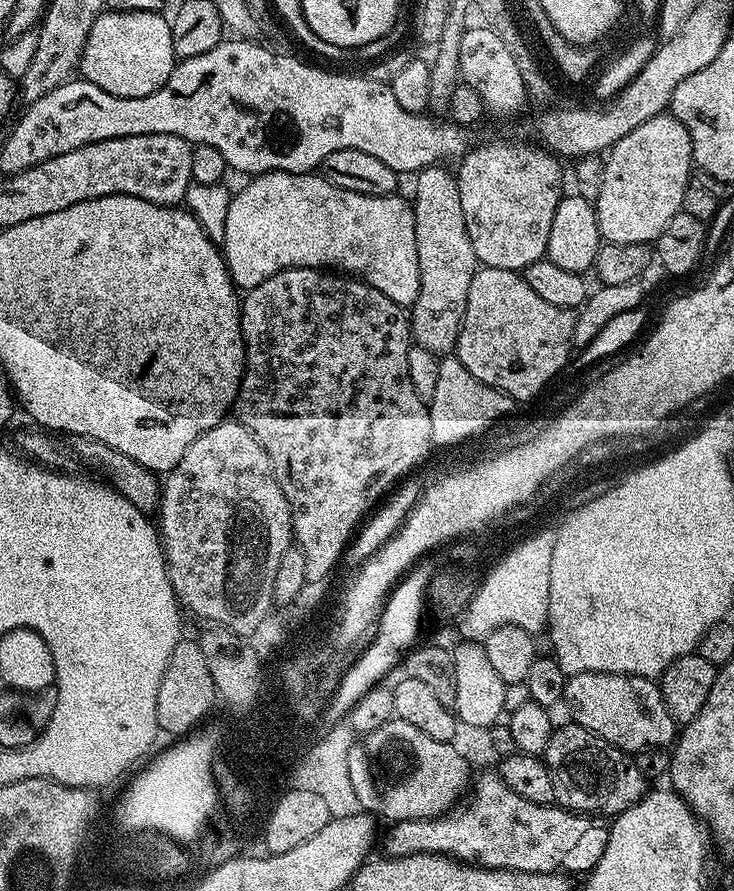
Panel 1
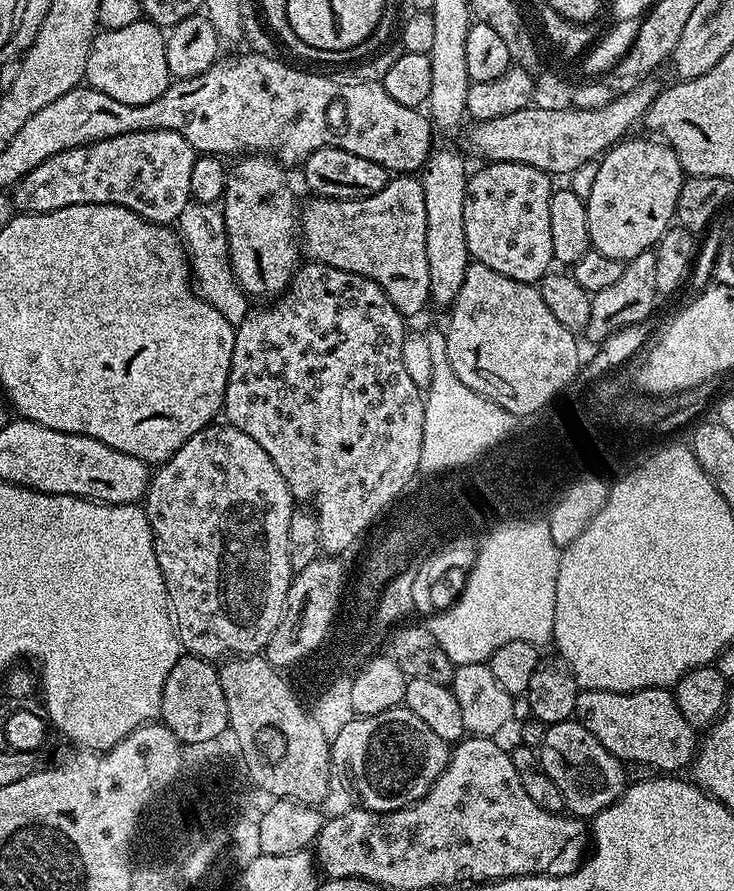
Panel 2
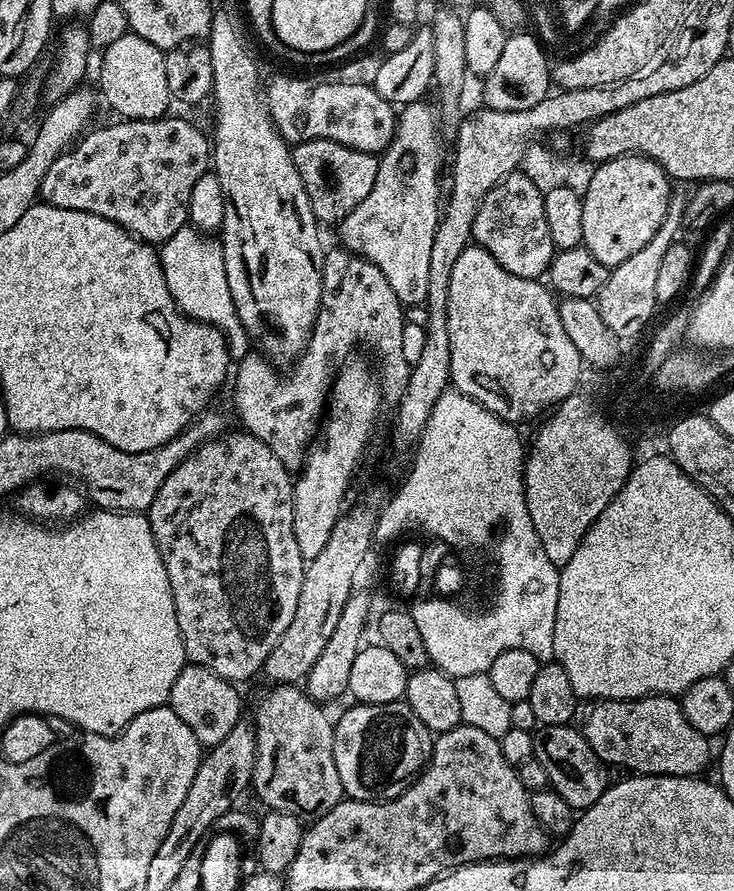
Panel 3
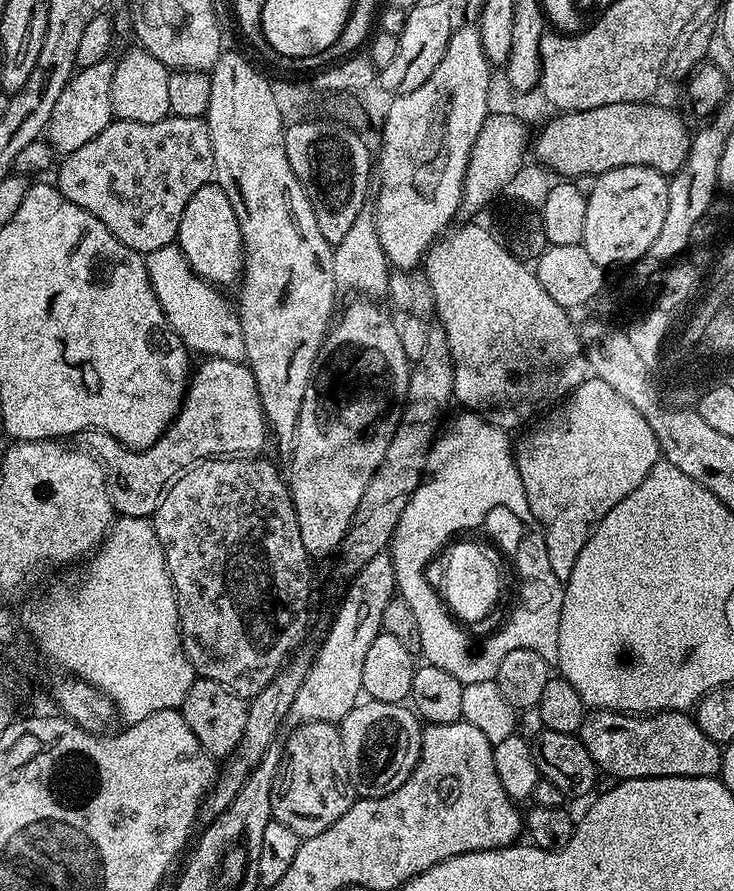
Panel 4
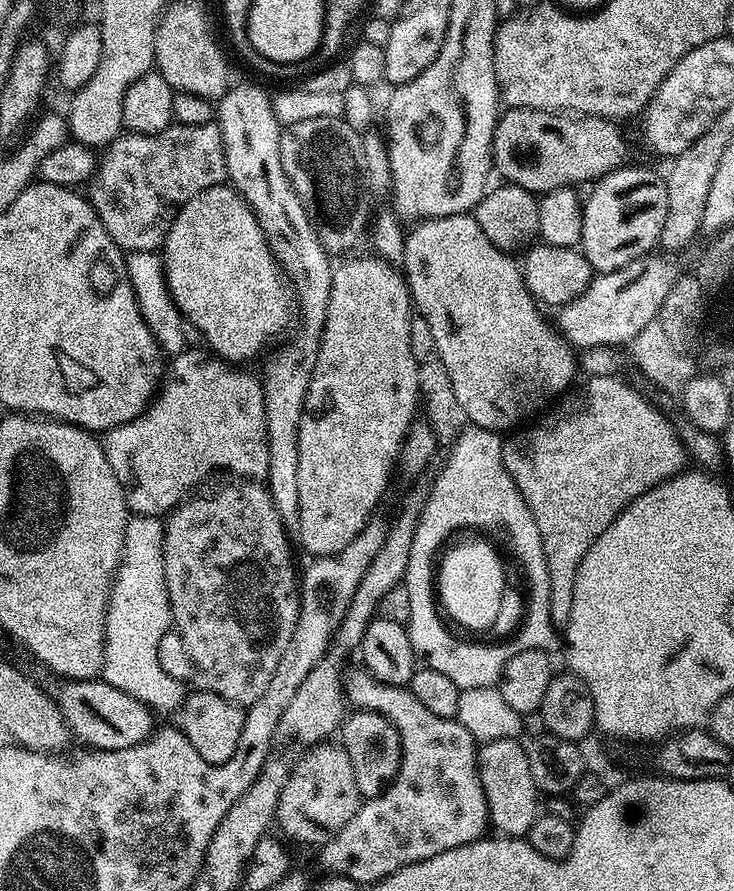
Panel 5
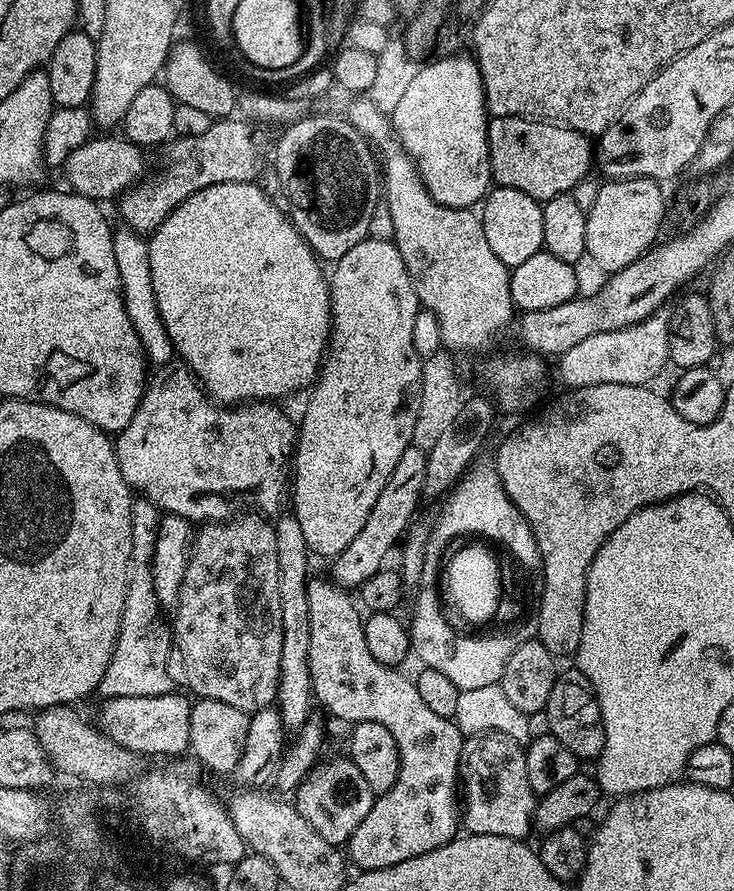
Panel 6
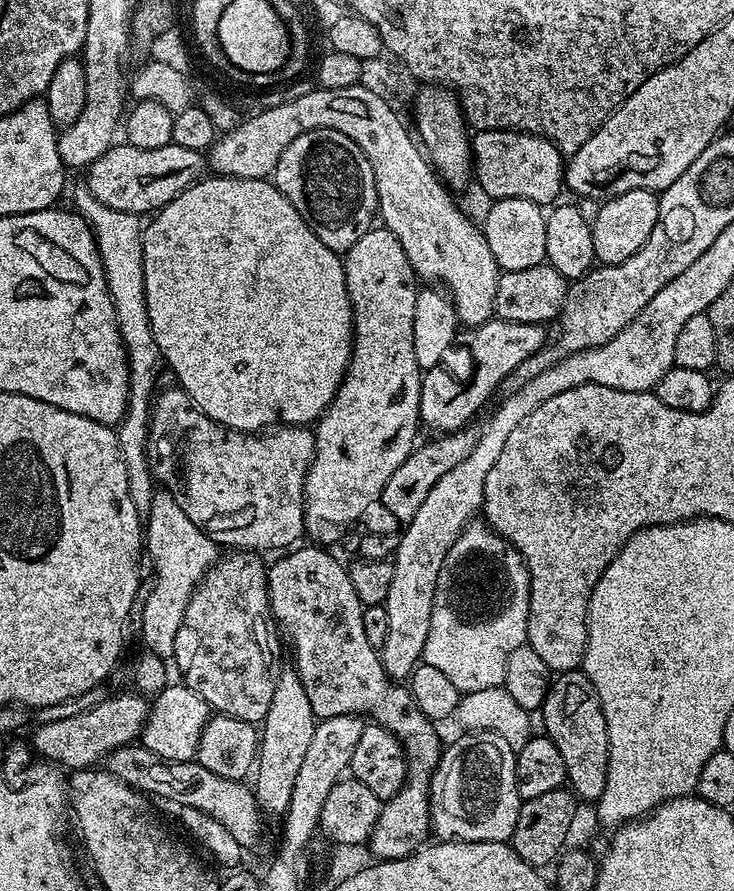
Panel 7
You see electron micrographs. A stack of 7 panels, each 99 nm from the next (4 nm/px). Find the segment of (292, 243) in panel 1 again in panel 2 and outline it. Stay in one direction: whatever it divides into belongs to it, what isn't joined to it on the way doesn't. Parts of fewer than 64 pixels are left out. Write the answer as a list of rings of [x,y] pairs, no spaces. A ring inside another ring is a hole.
[[[396,174],[389,179],[388,184],[378,194],[370,194],[364,200],[326,200],[323,198],[312,198],[308,205],[303,205],[300,218],[300,230],[302,233],[302,252],[309,261],[326,266],[334,266],[338,270],[346,270],[354,274],[362,274],[370,278],[394,302],[394,306],[399,310],[400,315],[405,318],[416,316],[424,307],[429,307],[432,291],[430,290],[430,262],[426,258],[426,198],[420,185],[419,179],[412,174]]]

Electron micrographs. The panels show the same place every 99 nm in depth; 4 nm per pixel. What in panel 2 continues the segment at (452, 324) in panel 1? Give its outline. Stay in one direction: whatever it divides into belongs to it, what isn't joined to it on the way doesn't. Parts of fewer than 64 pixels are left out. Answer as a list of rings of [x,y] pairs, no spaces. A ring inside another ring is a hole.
[[[437,147],[418,176],[426,198],[426,258],[430,262],[430,300],[433,305],[450,306],[455,302],[469,266],[464,203],[470,168],[464,165],[465,157],[457,152],[452,148]]]

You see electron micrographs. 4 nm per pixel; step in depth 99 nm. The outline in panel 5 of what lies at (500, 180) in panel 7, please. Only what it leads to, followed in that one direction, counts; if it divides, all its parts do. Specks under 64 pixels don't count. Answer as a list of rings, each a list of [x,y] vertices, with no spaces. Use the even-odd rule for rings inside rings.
[[[505,107],[499,113],[496,121],[496,129],[492,135],[492,163],[495,171],[501,172],[504,175],[503,179],[510,184],[517,184],[519,188],[524,188],[526,191],[533,194],[543,194],[550,190],[558,190],[559,188],[570,188],[580,182],[597,181],[603,178],[606,174],[610,174],[616,168],[625,167],[629,163],[628,160],[628,140],[624,137],[624,132],[619,123],[615,120],[604,120],[601,116],[581,116],[579,114],[557,114],[555,112],[543,112],[537,108],[509,108]]]

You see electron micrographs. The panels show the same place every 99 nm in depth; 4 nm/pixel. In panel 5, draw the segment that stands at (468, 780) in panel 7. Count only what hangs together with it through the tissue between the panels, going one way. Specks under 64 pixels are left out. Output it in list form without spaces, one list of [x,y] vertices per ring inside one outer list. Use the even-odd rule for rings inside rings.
[[[519,739],[486,742],[479,745],[476,754],[476,769],[486,794],[491,827],[508,838],[520,838],[527,834],[542,808],[541,797],[530,774],[528,748],[520,743]]]

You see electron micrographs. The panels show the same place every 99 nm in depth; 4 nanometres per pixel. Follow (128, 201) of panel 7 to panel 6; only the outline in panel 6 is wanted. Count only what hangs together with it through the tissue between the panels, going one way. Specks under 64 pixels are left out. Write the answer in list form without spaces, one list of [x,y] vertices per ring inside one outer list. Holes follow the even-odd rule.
[[[100,134],[88,140],[78,150],[66,158],[62,166],[62,173],[68,179],[67,187],[80,196],[85,196],[97,202],[104,200],[115,201],[124,195],[130,188],[140,183],[144,172],[145,149],[139,144],[132,144],[129,140],[116,134]],[[100,136],[100,137],[99,137]],[[144,172],[144,173],[143,173]]]

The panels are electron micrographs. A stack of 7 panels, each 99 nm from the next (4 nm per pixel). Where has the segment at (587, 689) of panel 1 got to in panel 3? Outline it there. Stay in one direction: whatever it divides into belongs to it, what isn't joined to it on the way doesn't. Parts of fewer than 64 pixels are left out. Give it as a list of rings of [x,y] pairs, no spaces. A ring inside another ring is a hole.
[[[644,696],[641,700],[589,700],[580,702],[576,706],[574,724],[584,735],[586,742],[590,742],[594,754],[598,754],[598,758],[603,760],[605,765],[613,766],[612,764],[617,764],[620,768],[628,768],[624,770],[632,774],[641,776],[700,776],[703,773],[703,768],[708,764],[708,759],[711,756],[713,759],[714,756],[714,748],[708,745],[711,744],[709,737],[703,736],[698,730],[694,730],[694,726],[690,726],[690,722],[686,722],[686,714],[680,709],[679,699],[674,696]]]

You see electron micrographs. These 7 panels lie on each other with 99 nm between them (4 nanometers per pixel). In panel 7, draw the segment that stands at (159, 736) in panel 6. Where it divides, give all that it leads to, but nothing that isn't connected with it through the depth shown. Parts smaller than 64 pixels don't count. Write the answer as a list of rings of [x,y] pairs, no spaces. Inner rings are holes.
[[[183,682],[169,683],[160,692],[155,693],[151,701],[139,743],[162,760],[172,762],[196,760],[198,742],[202,738],[202,730],[209,715],[210,709],[202,694],[194,694],[194,690],[190,690]]]

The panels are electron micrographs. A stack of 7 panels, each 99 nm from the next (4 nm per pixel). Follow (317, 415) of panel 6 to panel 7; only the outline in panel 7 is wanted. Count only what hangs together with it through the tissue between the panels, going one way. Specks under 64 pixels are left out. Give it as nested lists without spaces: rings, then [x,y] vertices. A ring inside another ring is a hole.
[[[373,226],[368,229],[366,234],[362,234],[362,238],[358,238],[358,242],[354,242],[354,246],[350,246],[348,252],[343,253],[342,259],[346,274],[346,290],[350,294],[350,302],[352,303],[352,357],[348,363],[344,381],[340,384],[340,389],[334,394],[330,406],[320,415],[319,420],[314,425],[316,453],[312,459],[312,465],[308,468],[304,483],[304,530],[307,539],[312,539],[309,541],[320,546],[332,546],[328,544],[334,543],[343,534],[347,524],[354,523],[372,503],[375,505],[379,501],[386,482],[390,482],[390,474],[394,474],[394,470],[398,470],[398,466],[402,466],[402,462],[406,462],[406,458],[416,447],[418,443],[416,431],[422,428],[420,418],[422,370],[414,358],[414,302],[418,291],[418,277],[410,266],[410,258],[406,258],[406,250],[402,250],[402,242],[398,242],[398,238],[394,238],[394,234],[390,234],[388,228]]]

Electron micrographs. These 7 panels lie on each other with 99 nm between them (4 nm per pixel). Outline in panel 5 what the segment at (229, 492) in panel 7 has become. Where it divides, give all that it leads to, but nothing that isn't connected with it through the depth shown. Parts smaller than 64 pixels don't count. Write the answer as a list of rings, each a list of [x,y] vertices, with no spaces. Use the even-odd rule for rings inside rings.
[[[192,347],[175,353],[169,364],[167,361],[158,391],[143,414],[103,433],[106,462],[110,462],[110,470],[114,470],[114,478],[118,478],[122,486],[129,513],[163,517],[185,497],[195,493],[199,489],[196,487],[215,472],[233,472],[236,478],[267,477],[268,439],[263,383],[244,372],[248,370],[243,367],[230,366],[227,360]]]

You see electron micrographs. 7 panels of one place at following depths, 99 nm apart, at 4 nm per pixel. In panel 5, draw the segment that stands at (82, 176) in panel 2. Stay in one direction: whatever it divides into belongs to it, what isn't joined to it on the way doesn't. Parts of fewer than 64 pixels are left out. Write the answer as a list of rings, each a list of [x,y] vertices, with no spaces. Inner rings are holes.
[[[173,122],[158,134],[125,131],[114,142],[110,142],[99,153],[96,172],[86,185],[86,198],[92,203],[106,234],[110,234],[121,250],[125,253],[155,252],[163,245],[180,207],[190,202],[194,194],[202,194],[202,190],[210,190],[225,183],[227,174],[219,124],[213,122],[202,126],[186,126]]]

